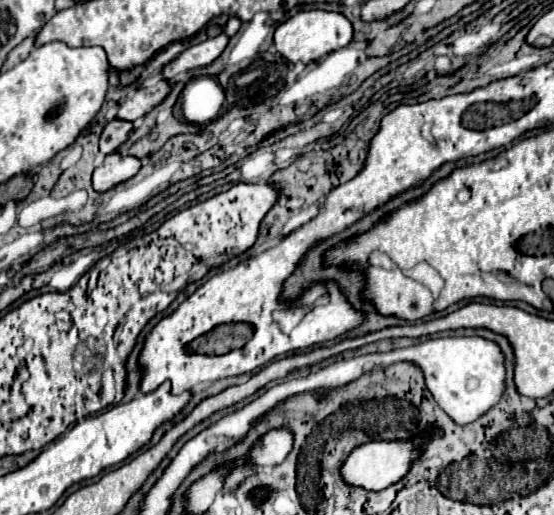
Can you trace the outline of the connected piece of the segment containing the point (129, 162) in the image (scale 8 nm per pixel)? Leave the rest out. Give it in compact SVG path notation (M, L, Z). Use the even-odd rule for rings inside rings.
M109 153L105 157L105 163L93 171L93 189L99 193L109 191L115 185L137 175L139 169L141 169L141 161L137 157Z

